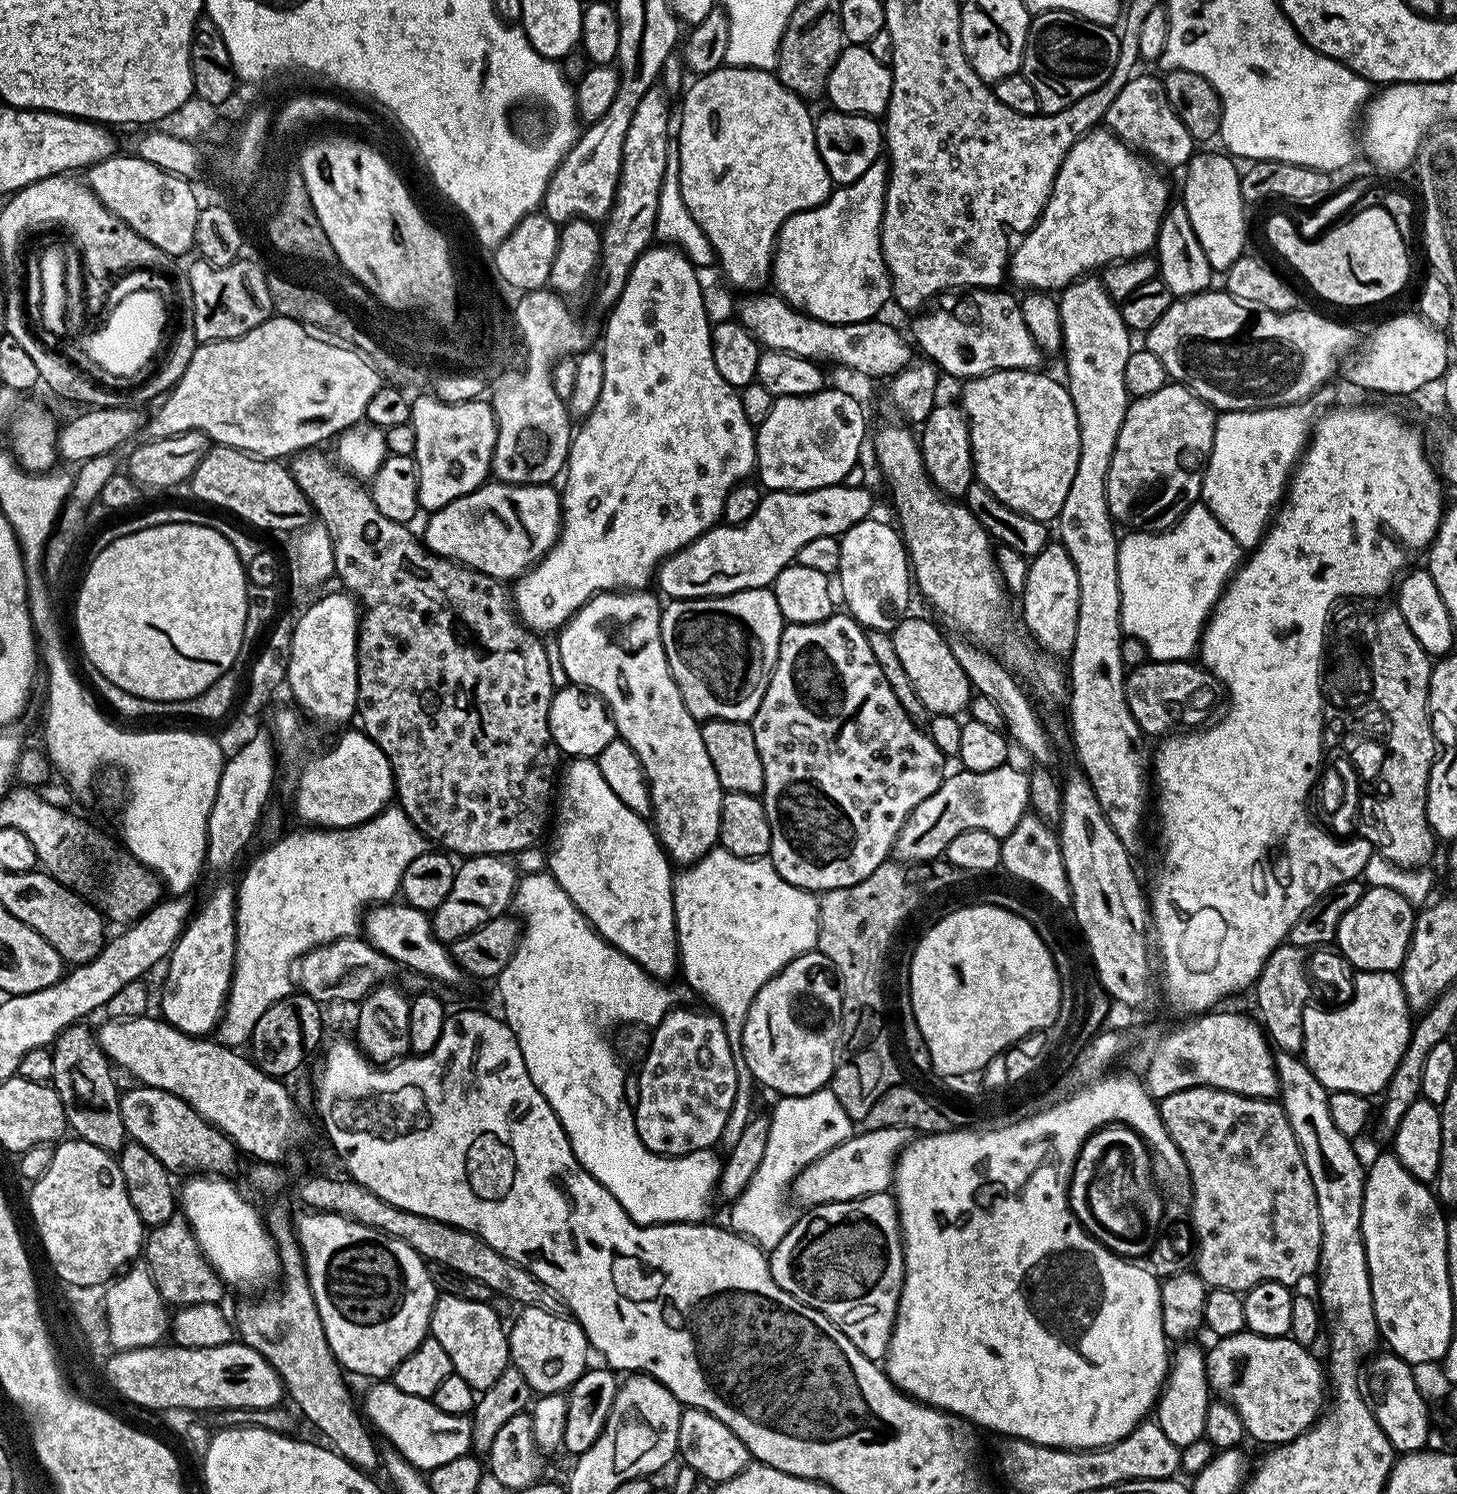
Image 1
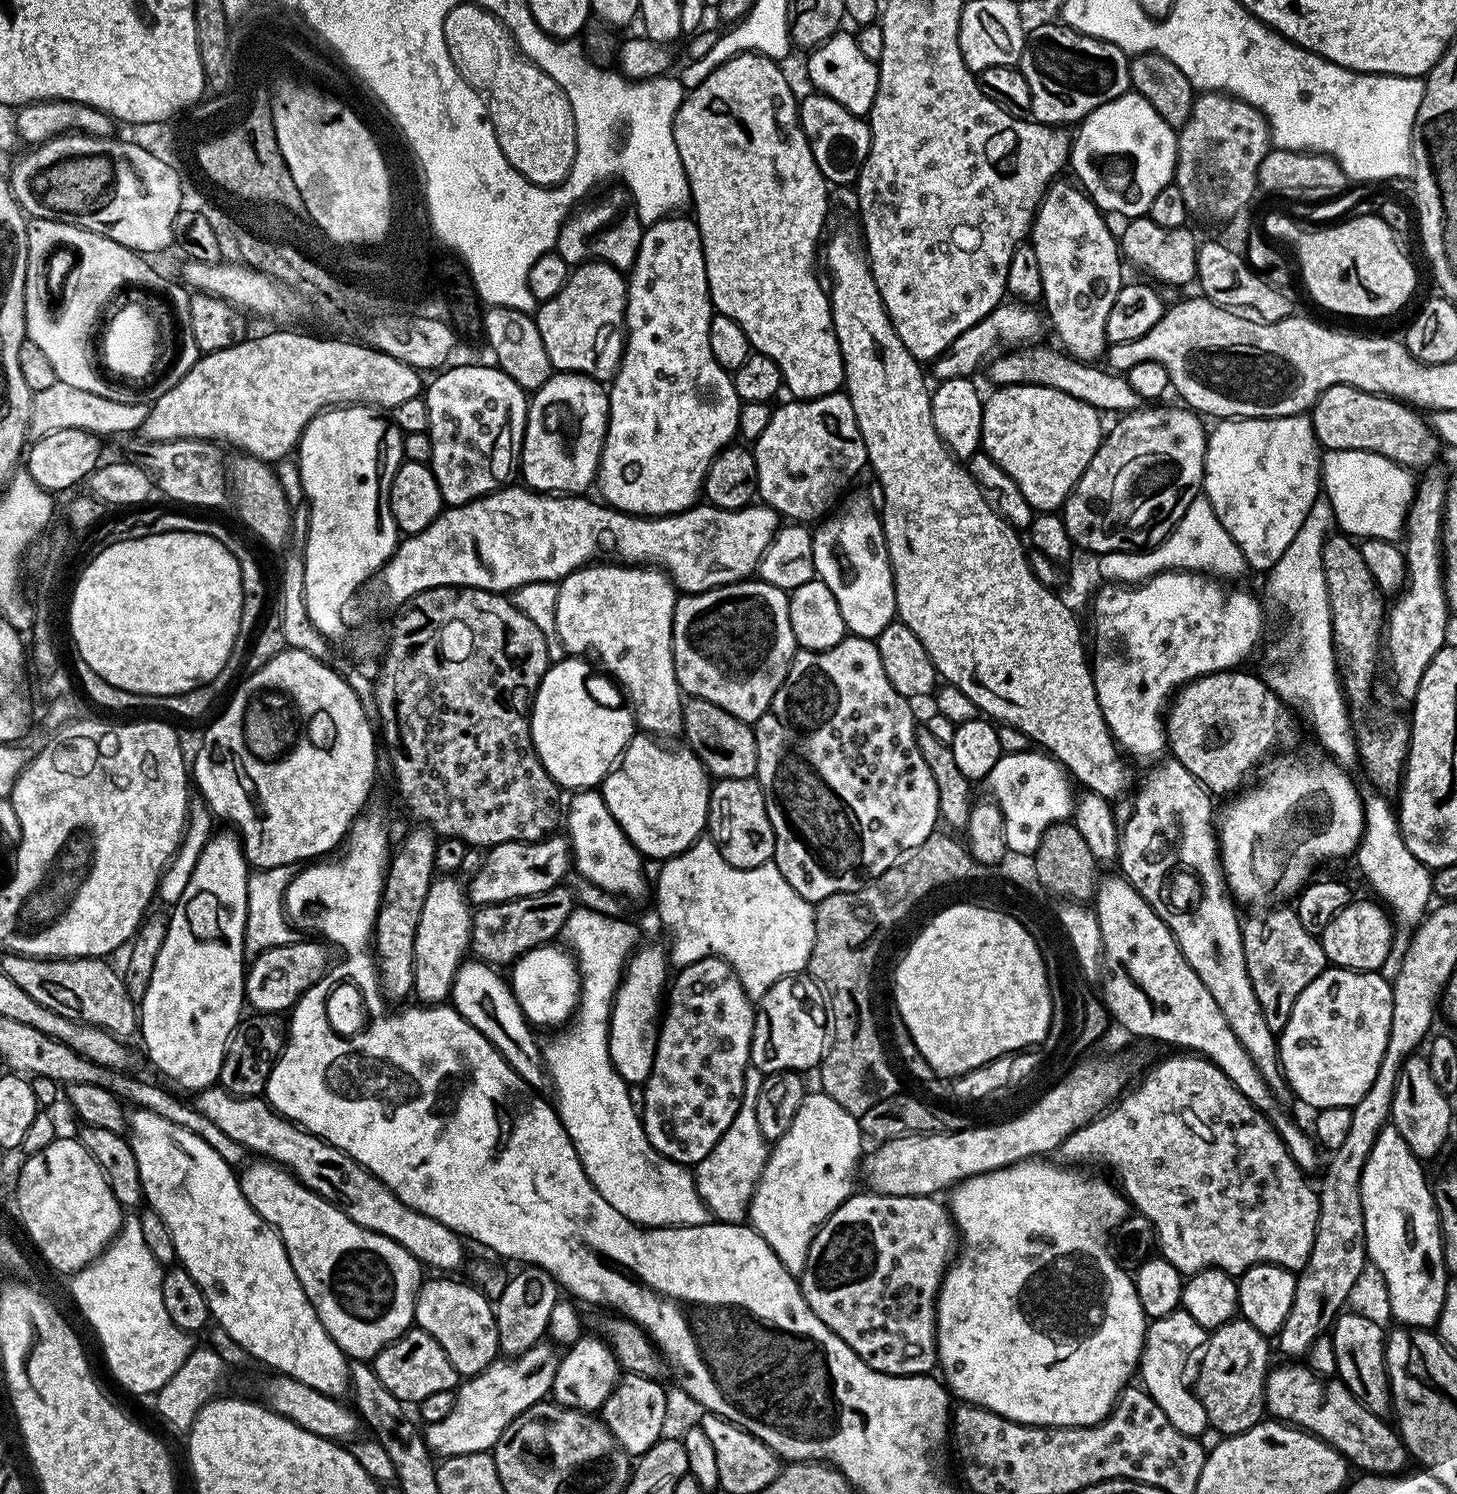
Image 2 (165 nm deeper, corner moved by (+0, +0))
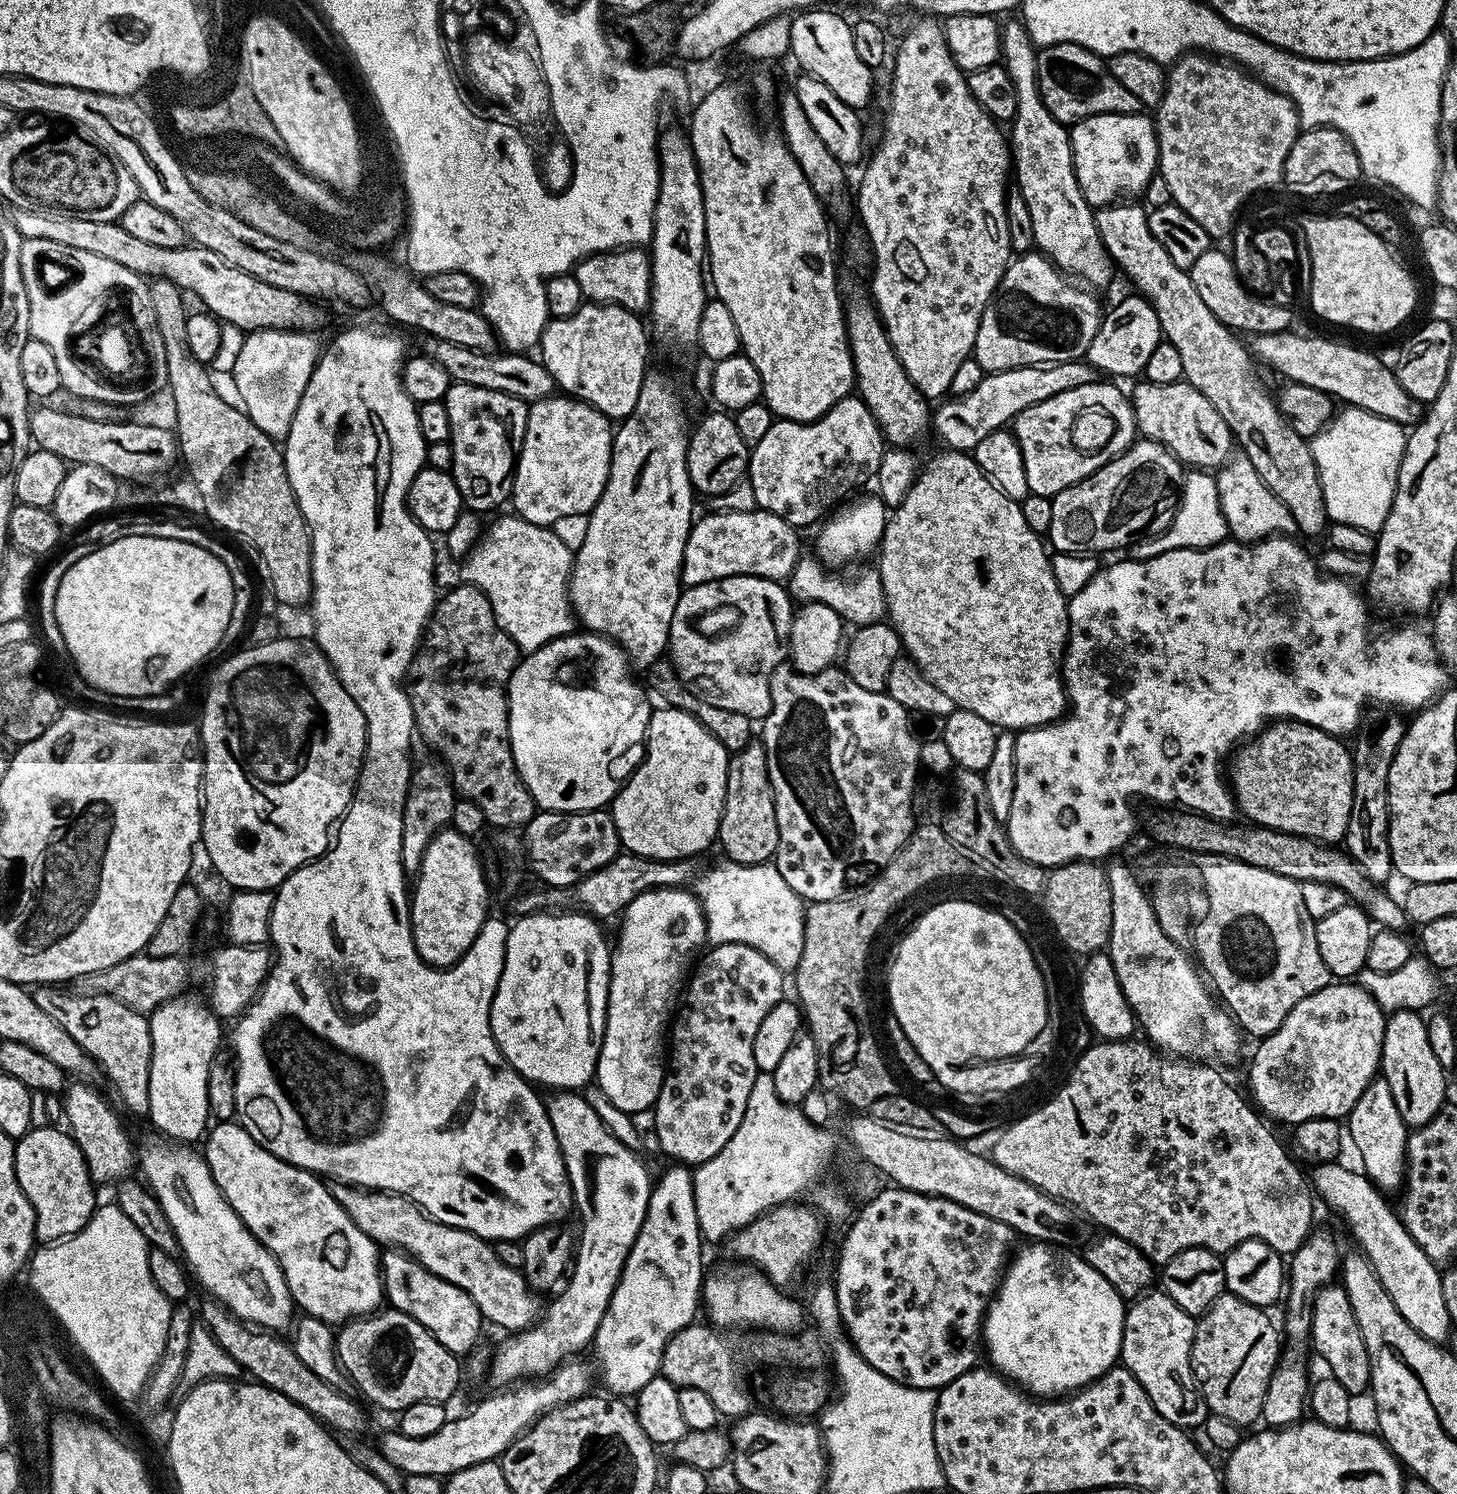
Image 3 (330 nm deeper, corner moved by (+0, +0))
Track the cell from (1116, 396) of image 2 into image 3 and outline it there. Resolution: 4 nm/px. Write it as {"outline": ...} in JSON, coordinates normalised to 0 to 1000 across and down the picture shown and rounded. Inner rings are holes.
{"outline":[[[783,254],[780,256],[782,257],[778,258],[776,267],[784,294],[800,299],[811,311],[821,315],[837,315],[843,310],[847,303],[846,289],[841,282],[839,282],[839,277],[828,269],[828,264],[822,264],[822,261],[812,254],[800,257]]]}

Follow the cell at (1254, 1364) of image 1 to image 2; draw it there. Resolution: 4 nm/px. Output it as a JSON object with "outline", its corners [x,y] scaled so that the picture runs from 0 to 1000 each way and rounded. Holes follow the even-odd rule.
{"outline":[[[894,912],[887,913],[889,913],[887,916],[874,915],[870,919],[868,941],[871,948],[900,959],[922,974],[926,981],[931,982],[931,980],[934,986],[957,988],[967,982],[968,973],[961,963],[960,958],[955,952],[953,954],[952,950],[940,946],[919,923],[907,922]]]}

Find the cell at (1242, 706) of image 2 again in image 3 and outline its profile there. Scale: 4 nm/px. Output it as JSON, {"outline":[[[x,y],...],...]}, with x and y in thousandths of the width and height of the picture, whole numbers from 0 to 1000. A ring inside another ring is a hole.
{"outline":[[[876,482],[848,501],[844,527],[850,546],[866,554],[874,554],[883,558],[905,562],[907,565],[920,564],[927,550],[927,539],[929,534],[928,505],[919,493],[905,489],[890,482]]]}

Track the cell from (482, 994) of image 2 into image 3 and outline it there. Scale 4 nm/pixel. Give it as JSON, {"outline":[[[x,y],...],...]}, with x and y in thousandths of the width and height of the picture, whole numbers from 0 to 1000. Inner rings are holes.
{"outline":[[[384,730],[377,734],[379,734],[375,734],[375,741],[377,754],[380,754],[384,771],[387,773],[395,811],[398,811],[398,817],[401,820],[399,821],[398,825],[397,822],[397,835],[394,838],[391,856],[384,863],[384,867],[378,868],[379,873],[377,876],[375,873],[375,878],[365,888],[346,896],[349,897],[345,898],[343,903],[337,906],[336,924],[338,921],[340,928],[351,928],[360,922],[373,922],[388,910],[398,906],[400,902],[403,903],[408,897],[409,891],[413,885],[413,880],[416,880],[416,874],[419,874],[419,869],[424,861],[428,845],[435,834],[435,829],[438,829],[438,823],[441,823],[449,792],[448,788],[445,788],[444,780],[437,774],[437,772],[430,768],[424,762],[421,762],[413,748],[410,748],[408,740],[405,740],[404,736],[397,730]]]}

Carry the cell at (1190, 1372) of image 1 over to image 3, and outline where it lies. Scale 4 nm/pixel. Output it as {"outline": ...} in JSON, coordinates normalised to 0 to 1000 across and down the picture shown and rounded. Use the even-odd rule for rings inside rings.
{"outline":[[[789,863],[774,873],[769,902],[771,915],[781,922],[795,946],[806,954],[823,956],[830,946],[818,920],[818,896],[821,884],[815,881],[798,863]]]}

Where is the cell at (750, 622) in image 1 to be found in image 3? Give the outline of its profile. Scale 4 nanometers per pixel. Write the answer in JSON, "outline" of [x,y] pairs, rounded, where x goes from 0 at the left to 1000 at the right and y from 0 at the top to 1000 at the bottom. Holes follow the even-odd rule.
{"outline":[[[502,386],[470,393],[465,400],[458,425],[460,438],[464,440],[463,446],[480,461],[483,468],[490,470],[490,473],[504,475],[504,478],[512,478],[512,481],[518,483],[524,483],[530,472],[530,452],[542,439],[541,428],[544,409],[545,404],[539,392],[522,386]]]}

